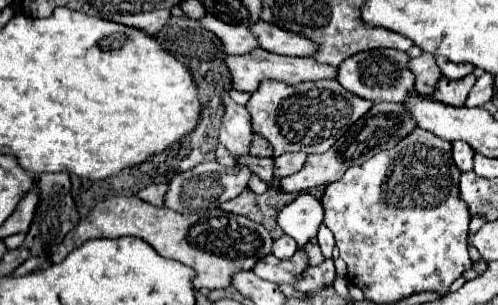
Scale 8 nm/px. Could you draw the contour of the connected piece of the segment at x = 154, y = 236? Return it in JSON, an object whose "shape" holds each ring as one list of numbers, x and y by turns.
{"shape":[[119,196,105,200,97,204,87,218,83,218,73,232,65,236,63,242,51,246,49,254,55,264,59,264,65,254,75,250,79,244,93,240,93,238,119,238,119,236,137,236,145,240,157,254,163,254,163,258,177,260,189,268,195,270,193,286,199,288,227,288,231,284,231,276,239,270,251,270,261,258,265,258,271,252,271,236,269,232,237,214,223,212,219,208,207,210,205,214,195,216,183,216,179,212,173,212,169,208,157,208,151,206,137,196]]}

